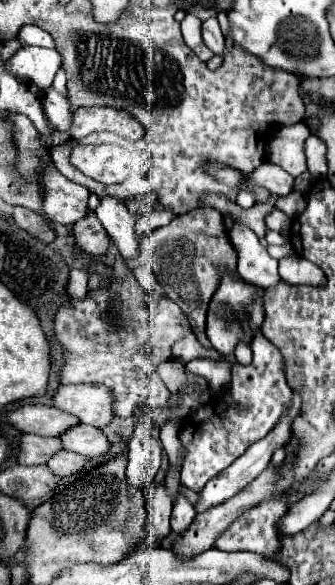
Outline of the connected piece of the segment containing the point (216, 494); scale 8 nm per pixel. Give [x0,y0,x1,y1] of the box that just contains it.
[194,393,300,513]

